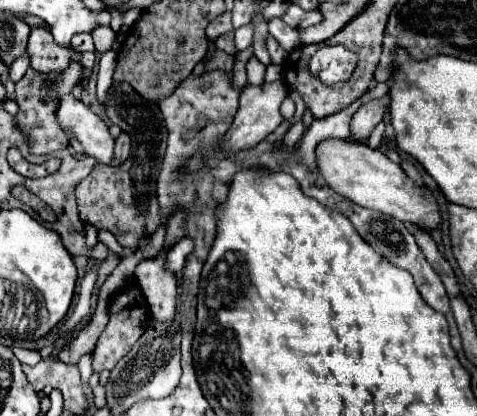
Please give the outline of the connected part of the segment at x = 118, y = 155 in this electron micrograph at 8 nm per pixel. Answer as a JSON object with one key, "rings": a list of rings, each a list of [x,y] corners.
{"rings":[[[121,132],[115,144],[115,160],[125,162],[129,158],[129,150],[131,150],[131,136],[127,132]]]}

